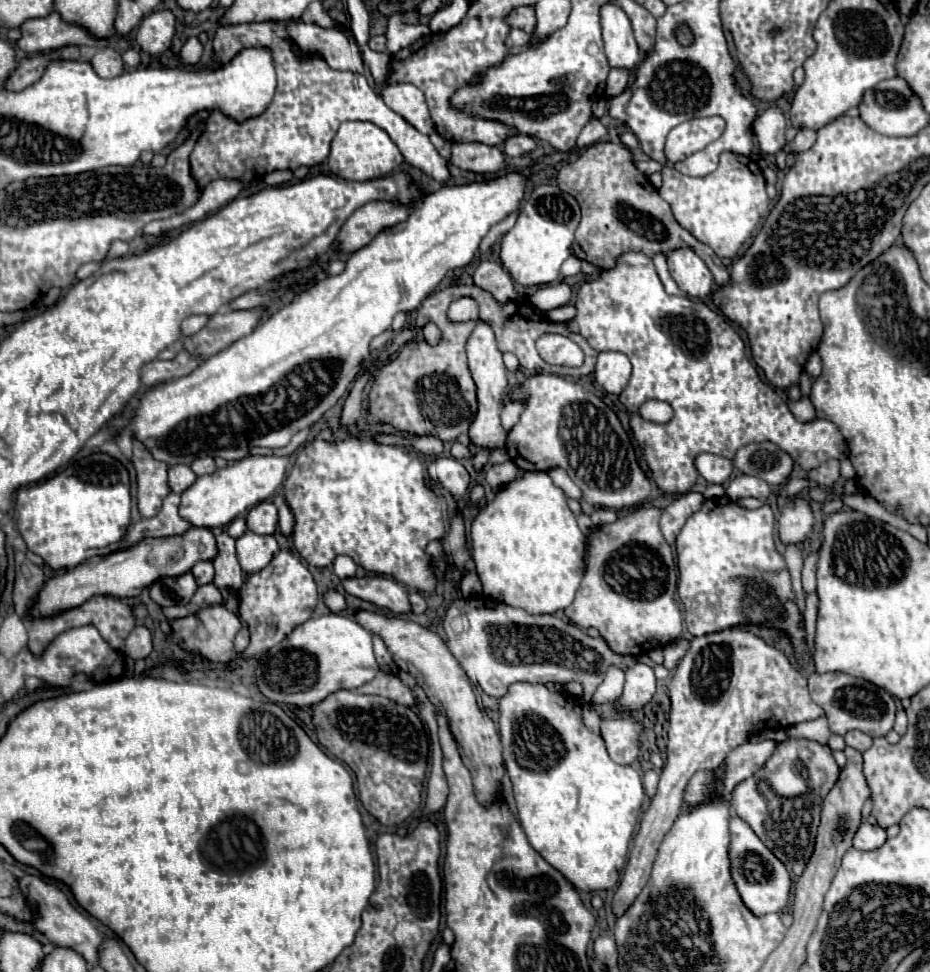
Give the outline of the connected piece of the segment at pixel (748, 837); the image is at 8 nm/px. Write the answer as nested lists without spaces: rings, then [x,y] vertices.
[[[732,817],[730,833],[732,833],[732,843],[730,843],[732,875],[734,875],[736,887],[742,895],[742,901],[754,915],[782,911],[788,903],[790,885],[792,885],[784,863],[756,837],[756,833],[750,829],[750,825],[744,823],[740,817]]]

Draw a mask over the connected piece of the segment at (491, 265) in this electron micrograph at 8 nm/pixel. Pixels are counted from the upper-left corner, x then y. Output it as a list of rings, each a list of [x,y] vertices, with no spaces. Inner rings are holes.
[[[482,259],[472,275],[474,285],[488,291],[498,303],[508,303],[508,301],[516,301],[516,289],[514,283],[508,275],[508,271],[494,261]]]

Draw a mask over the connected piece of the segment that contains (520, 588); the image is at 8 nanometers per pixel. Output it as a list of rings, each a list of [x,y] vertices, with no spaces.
[[[524,471],[524,475],[520,479],[514,479],[514,483],[510,483],[510,487],[502,487],[502,491],[496,491],[494,493],[494,499],[488,501],[480,513],[474,517],[472,521],[472,529],[470,529],[470,537],[472,537],[472,557],[474,557],[474,563],[476,563],[476,573],[480,577],[480,583],[484,587],[484,595],[496,599],[496,601],[502,601],[506,605],[512,605],[512,607],[520,607],[520,609],[526,609],[528,613],[532,615],[542,615],[542,613],[556,613],[560,609],[566,609],[572,601],[574,601],[574,595],[580,587],[580,581],[582,581],[582,575],[584,575],[584,553],[586,553],[586,537],[584,533],[578,529],[576,525],[576,517],[574,513],[570,511],[568,507],[568,497],[564,495],[564,491],[560,487],[554,485],[552,477],[548,475],[548,471]]]

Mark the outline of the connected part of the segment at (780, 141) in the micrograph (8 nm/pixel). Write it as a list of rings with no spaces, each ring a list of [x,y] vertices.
[[[770,105],[756,121],[754,121],[754,137],[758,141],[758,153],[752,153],[750,157],[754,161],[778,153],[786,145],[786,119],[782,111],[776,105]]]

